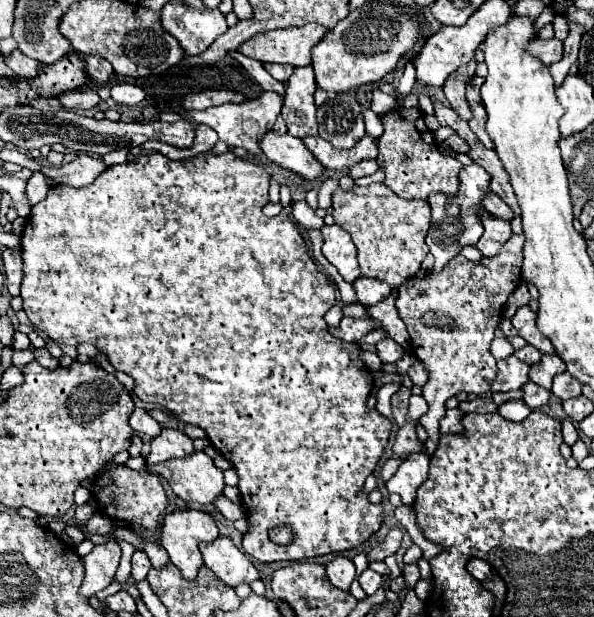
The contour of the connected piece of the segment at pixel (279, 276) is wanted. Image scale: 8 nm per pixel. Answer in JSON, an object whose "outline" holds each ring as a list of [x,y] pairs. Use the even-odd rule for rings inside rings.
{"outline":[[[211,151],[195,155],[183,161],[171,161],[161,153],[143,155],[133,163],[107,167],[91,185],[71,187],[55,185],[47,197],[33,205],[21,235],[21,259],[23,259],[23,281],[21,297],[23,311],[35,329],[47,333],[59,345],[77,347],[79,343],[93,343],[105,351],[109,363],[117,371],[125,371],[133,381],[133,393],[145,401],[165,407],[175,413],[179,421],[199,425],[211,445],[235,467],[239,475],[241,503],[247,513],[247,533],[243,533],[243,549],[253,559],[271,561],[303,561],[317,555],[329,555],[359,547],[367,541],[383,521],[383,507],[369,501],[369,493],[363,491],[365,479],[375,471],[385,445],[391,437],[391,421],[385,419],[377,409],[367,409],[367,397],[373,389],[373,375],[361,361],[359,347],[345,343],[327,333],[325,313],[337,303],[335,283],[317,269],[317,263],[309,257],[307,245],[295,221],[281,213],[277,217],[265,217],[263,207],[269,203],[269,171],[247,159],[235,157],[231,151],[213,155]],[[277,525],[291,525],[295,539],[287,549],[275,545],[267,533]]]}

